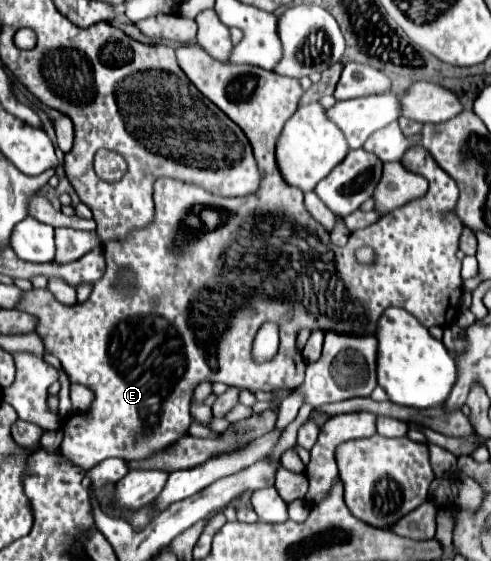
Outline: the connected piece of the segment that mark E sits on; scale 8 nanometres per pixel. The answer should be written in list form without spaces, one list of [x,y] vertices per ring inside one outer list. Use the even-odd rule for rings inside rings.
[[[198,43],[178,47],[176,61],[196,89],[244,129],[256,151],[256,161],[262,165],[262,185],[254,195],[228,199],[190,183],[160,177],[153,185],[154,223],[144,231],[136,231],[128,241],[110,241],[104,245],[106,271],[104,277],[94,283],[88,301],[68,307],[60,305],[48,289],[24,293],[24,301],[20,301],[18,309],[26,309],[26,313],[38,317],[36,331],[44,339],[46,349],[60,359],[70,381],[88,385],[94,393],[94,401],[84,413],[72,413],[66,423],[62,421],[64,441],[60,453],[84,471],[90,471],[110,457],[142,461],[152,453],[178,443],[188,435],[188,427],[192,425],[190,401],[196,385],[204,381],[220,381],[248,391],[294,391],[304,377],[304,367],[300,357],[296,361],[294,349],[296,335],[304,327],[364,337],[376,333],[378,319],[388,307],[408,309],[424,327],[452,325],[460,307],[462,263],[456,253],[460,249],[464,223],[454,213],[458,205],[458,187],[452,177],[424,153],[424,149],[408,149],[402,163],[408,171],[428,179],[428,193],[422,199],[386,213],[374,225],[354,231],[352,247],[334,247],[326,227],[322,227],[304,207],[304,193],[284,181],[274,155],[280,131],[298,109],[302,97],[298,79],[280,77],[274,71],[254,65],[220,63]],[[202,209],[218,211],[220,219],[214,231],[204,229]],[[362,245],[370,245],[376,251],[376,263],[370,267],[358,265],[354,257],[354,251]],[[124,267],[134,273],[132,295],[120,295],[116,291],[118,269]],[[264,321],[280,325],[280,349],[272,361],[258,365],[252,361],[250,351],[254,335]]]

